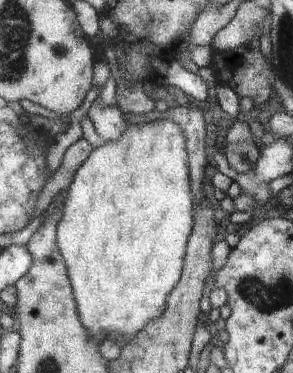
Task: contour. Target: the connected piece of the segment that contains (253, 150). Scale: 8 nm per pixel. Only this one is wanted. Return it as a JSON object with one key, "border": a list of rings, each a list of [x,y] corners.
{"border":[[[241,120],[233,123],[223,141],[224,158],[227,159],[229,167],[239,173],[248,172],[260,152],[249,123]]]}

